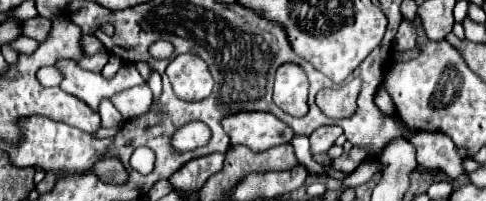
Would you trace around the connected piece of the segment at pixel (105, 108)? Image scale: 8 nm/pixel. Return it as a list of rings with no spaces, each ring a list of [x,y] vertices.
[[[103,102],[99,106],[99,116],[101,116],[101,128],[117,128],[123,124],[123,116],[119,114],[119,110],[111,104],[111,102]]]

